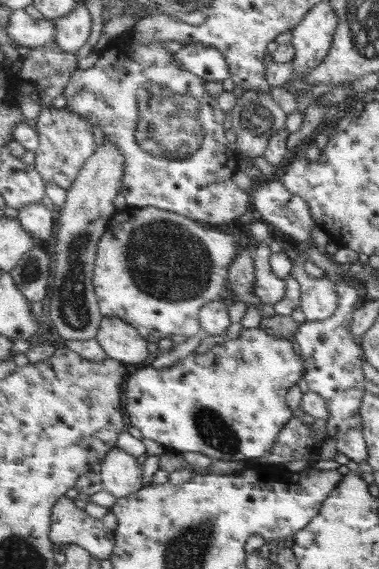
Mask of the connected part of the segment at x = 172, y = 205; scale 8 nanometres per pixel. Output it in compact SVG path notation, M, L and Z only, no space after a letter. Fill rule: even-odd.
M133 28L129 32L125 32L120 39L108 46L101 52L100 61L90 69L79 69L72 78L72 82L67 87L64 104L77 114L82 114L93 126L100 126L106 132L106 140L112 140L128 158L126 164L126 176L124 178L124 188L122 194L125 196L128 206L149 208L151 206L164 209L169 212L178 212L183 216L187 216L192 220L201 220L201 223L209 223L214 226L224 225L241 219L250 212L252 206L252 191L241 190L235 184L235 174L241 171L243 158L240 154L231 150L229 144L232 141L229 129L230 113L223 110L218 98L215 98L209 90L207 90L207 81L194 72L187 70L169 50L165 49L164 42L142 43L134 37Z

